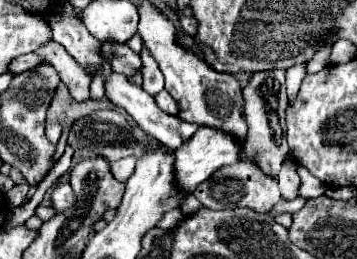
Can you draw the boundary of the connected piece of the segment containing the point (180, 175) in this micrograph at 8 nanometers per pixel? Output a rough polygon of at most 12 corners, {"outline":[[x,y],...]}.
{"outline":[[198,128],[174,152],[174,184],[192,194],[200,182],[238,162],[238,142]]}

